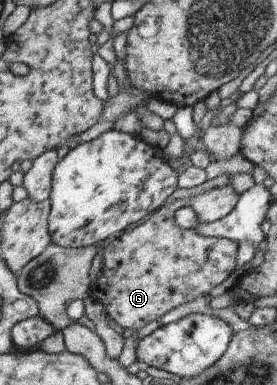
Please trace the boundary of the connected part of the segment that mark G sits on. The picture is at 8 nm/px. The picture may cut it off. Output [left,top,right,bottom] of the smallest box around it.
[90,185,239,331]

